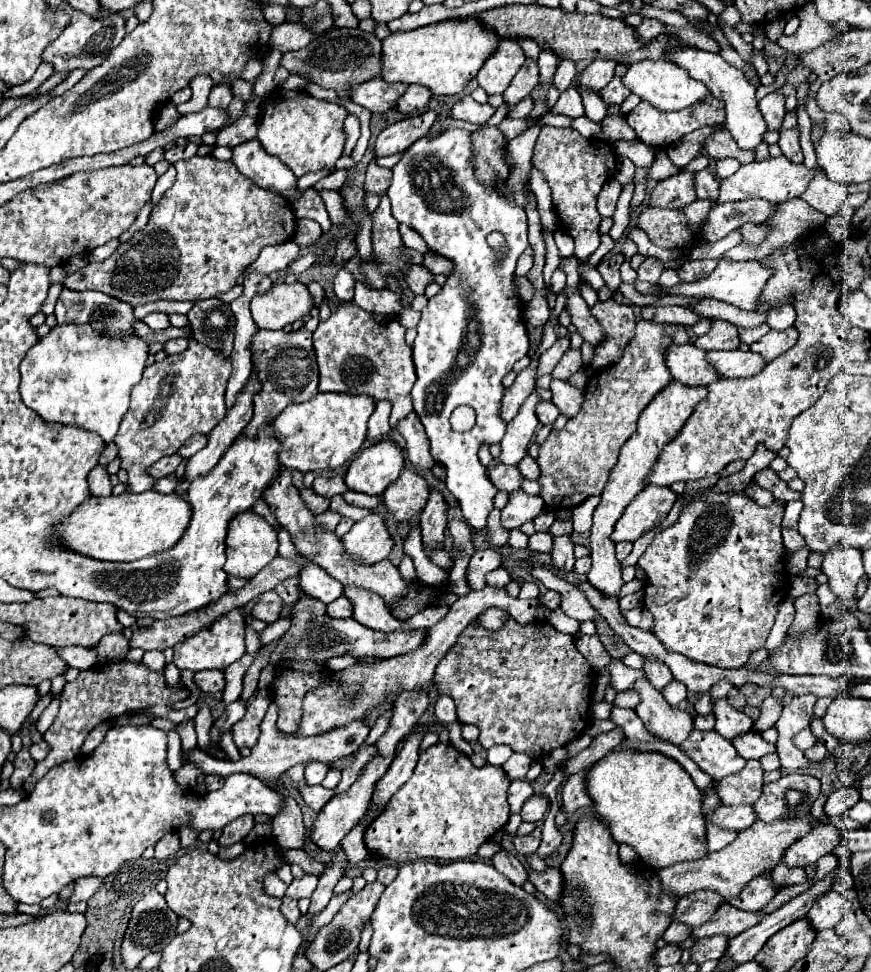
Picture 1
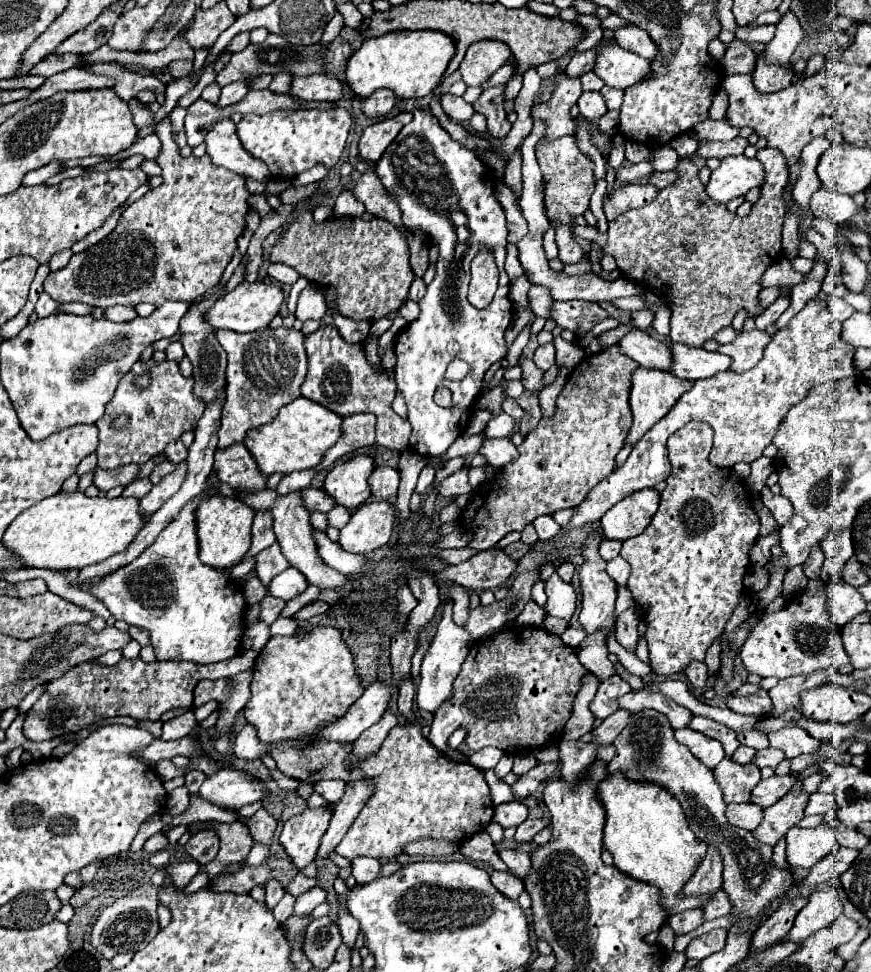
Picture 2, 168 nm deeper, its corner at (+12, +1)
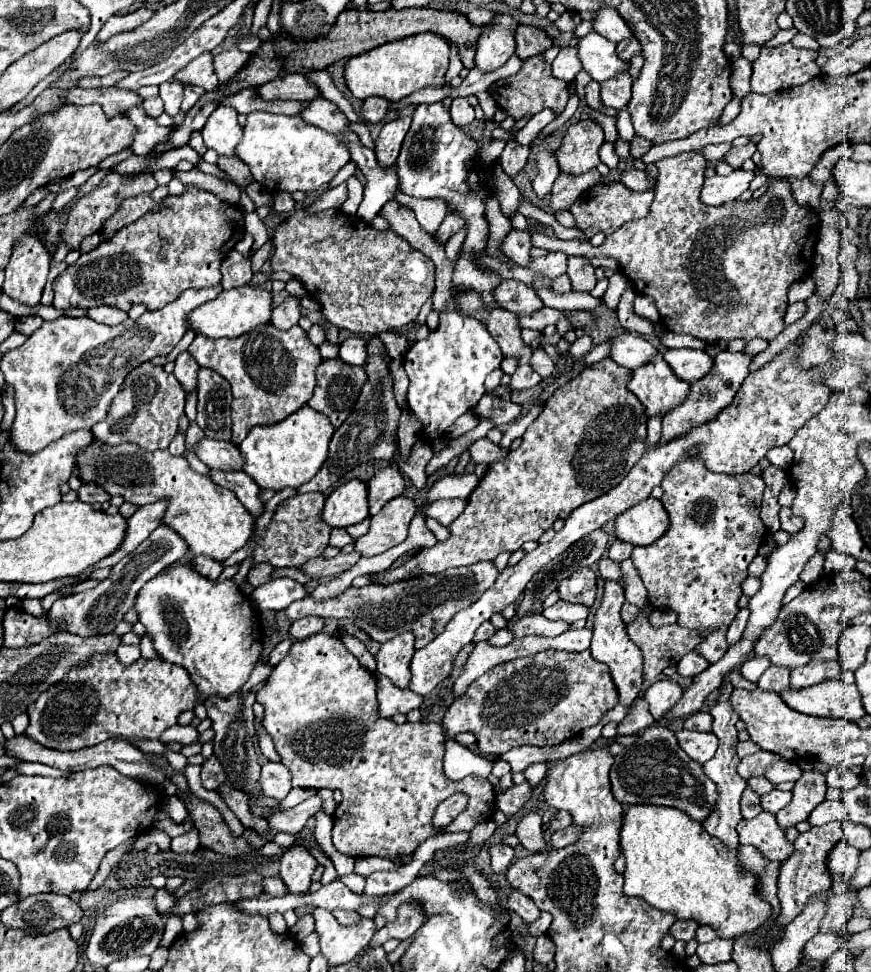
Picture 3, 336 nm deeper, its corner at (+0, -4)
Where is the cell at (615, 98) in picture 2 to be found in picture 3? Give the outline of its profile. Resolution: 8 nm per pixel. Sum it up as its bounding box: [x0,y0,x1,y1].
[600,73,632,109]

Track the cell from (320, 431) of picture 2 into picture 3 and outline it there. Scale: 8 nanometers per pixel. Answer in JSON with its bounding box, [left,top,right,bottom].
[240,405,334,491]

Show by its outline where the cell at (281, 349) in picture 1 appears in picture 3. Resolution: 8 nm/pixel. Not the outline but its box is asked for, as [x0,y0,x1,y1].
[188,325,322,445]

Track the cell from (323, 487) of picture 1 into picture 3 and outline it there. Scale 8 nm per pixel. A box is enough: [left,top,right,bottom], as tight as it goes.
[208,469,264,517]

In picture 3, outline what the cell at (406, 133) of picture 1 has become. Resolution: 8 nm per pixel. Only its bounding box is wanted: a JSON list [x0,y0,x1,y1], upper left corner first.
[376,117,410,167]

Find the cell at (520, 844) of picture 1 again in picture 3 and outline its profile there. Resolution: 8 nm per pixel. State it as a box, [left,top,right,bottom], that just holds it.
[550,811,572,833]

